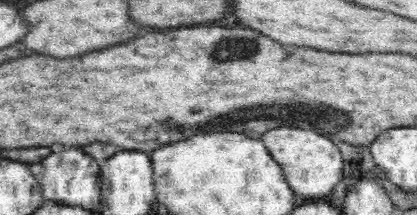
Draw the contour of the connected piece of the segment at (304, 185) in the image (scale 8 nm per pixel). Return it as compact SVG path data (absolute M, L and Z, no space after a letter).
M284 125L264 133L260 139L264 141L270 155L282 166L285 180L296 194L320 197L324 193L332 193L343 178L343 157L337 143L316 135L312 129L292 129Z

